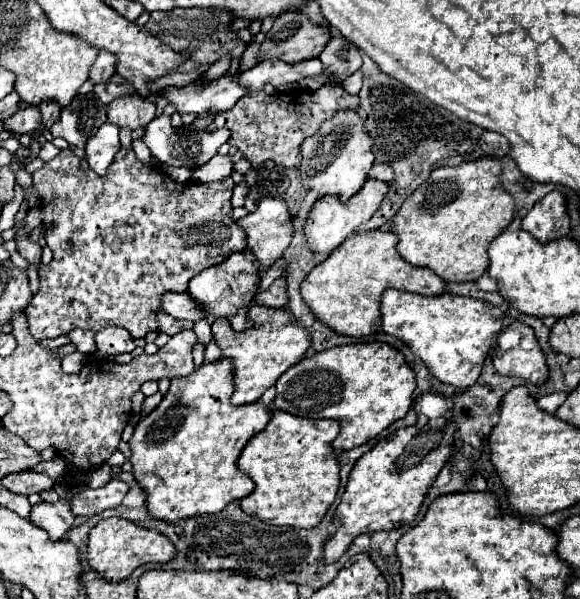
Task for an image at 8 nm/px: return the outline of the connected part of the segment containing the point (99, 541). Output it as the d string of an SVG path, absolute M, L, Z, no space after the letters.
M119 517L103 519L89 533L89 543L87 543L89 567L109 583L123 581L139 565L167 563L171 559L173 559L173 543L165 535L151 529L143 529L127 519L119 519Z

